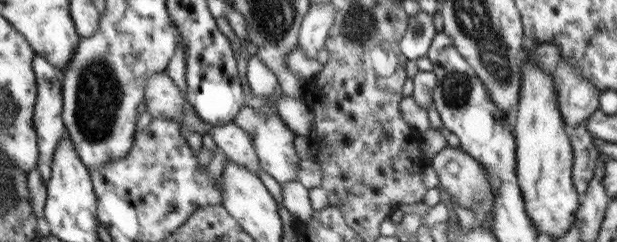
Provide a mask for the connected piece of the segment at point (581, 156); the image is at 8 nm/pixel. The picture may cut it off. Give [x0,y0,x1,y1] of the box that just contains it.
[570,123,600,197]

